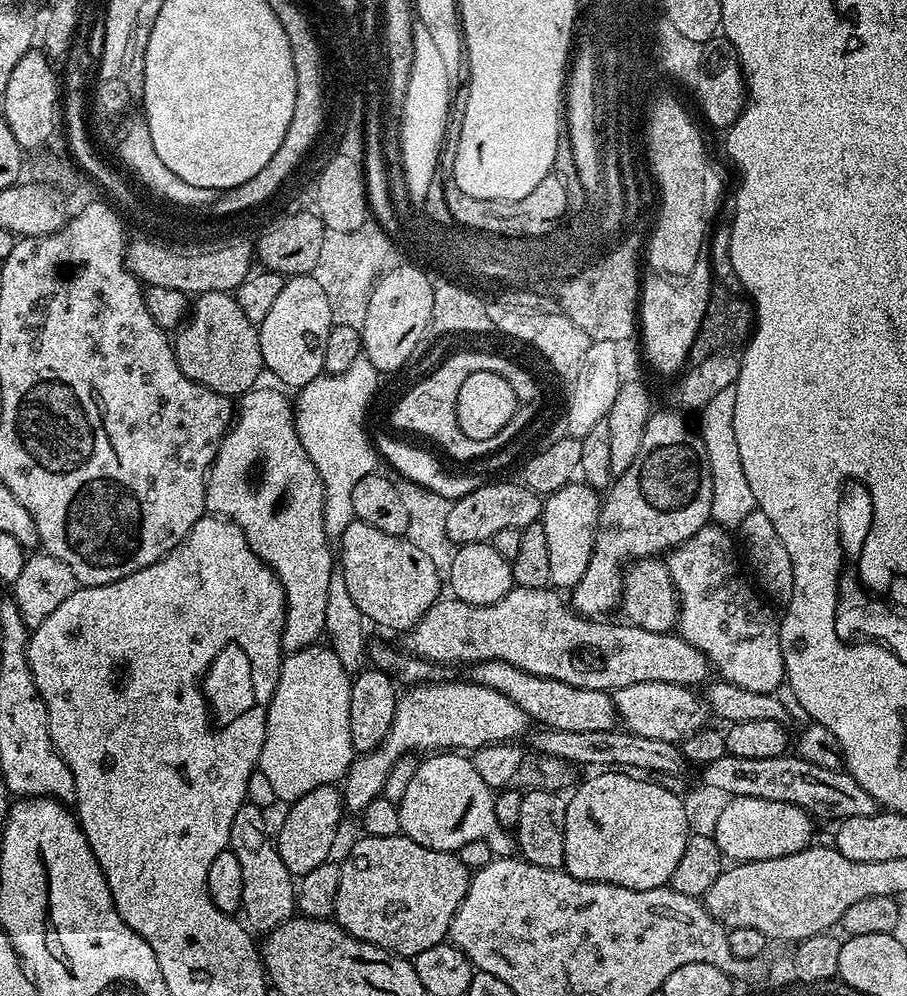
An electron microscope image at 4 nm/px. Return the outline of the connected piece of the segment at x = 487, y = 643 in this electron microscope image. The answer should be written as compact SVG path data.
M514 586L497 604L490 606L474 606L455 598L441 598L430 606L430 610L426 610L424 617L403 637L403 647L412 655L431 660L437 666L475 666L487 660L501 660L510 666L518 666L518 670L538 674L542 678L554 678L570 686L607 693L622 686L634 686L638 682L670 682L691 689L695 689L696 684L709 683L708 675L713 675L714 669L706 654L694 650L694 646L690 646L678 634L642 630L627 622L604 624L608 622L581 616L569 607L565 597L563 600L560 596L563 595L551 587Z

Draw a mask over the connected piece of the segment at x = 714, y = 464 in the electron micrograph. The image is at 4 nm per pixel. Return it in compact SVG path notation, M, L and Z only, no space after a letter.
M735 387L719 391L706 406L700 409L698 431L702 446L706 446L706 458L710 462L710 510L711 523L725 530L739 529L746 514L757 511L754 493L746 483L746 473L742 471L742 457L738 454L738 441L734 439L734 398Z

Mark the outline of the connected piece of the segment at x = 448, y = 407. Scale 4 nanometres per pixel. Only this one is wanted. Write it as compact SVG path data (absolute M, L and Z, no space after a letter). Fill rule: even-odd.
M476 350L473 356L463 356L460 351L460 360L441 359L441 364L429 374L425 380L420 380L400 401L392 412L392 420L404 432L417 432L428 440L433 440L448 456L456 462L472 462L477 458L489 455L484 448L472 448L472 444L464 444L460 436L466 436L459 429L458 419L459 393L462 391L466 378L471 374L488 371L488 364L480 360L480 350ZM452 440L452 444L448 444Z

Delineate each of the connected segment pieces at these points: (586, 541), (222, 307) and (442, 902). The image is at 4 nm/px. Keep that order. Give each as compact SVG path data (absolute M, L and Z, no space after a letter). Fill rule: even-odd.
M583 482L562 486L562 490L543 501L542 523L546 530L546 551L550 553L553 589L571 590L578 582L582 582L582 574L586 574L586 566L590 566L592 547L596 541L596 525L600 522L601 503L597 489Z
M202 292L195 297L182 327L175 333L176 360L192 380L229 398L239 398L257 387L260 372L265 371L260 345L260 329L242 314L235 295L227 292Z
M403 834L390 838L361 835L359 839L340 864L335 923L354 938L405 958L414 958L422 950L430 950L430 946L445 943L454 914L468 893L470 870L463 859L455 852L430 850Z

